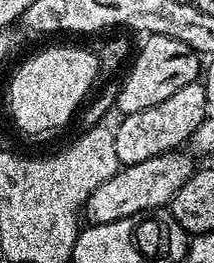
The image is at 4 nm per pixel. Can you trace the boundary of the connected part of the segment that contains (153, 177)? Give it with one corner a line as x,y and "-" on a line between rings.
167,152
152,156
152,160
140,160
140,164
122,166
111,178
104,180
104,184
100,184
100,188
96,188
96,192
92,192
92,196
88,198
84,207
85,217
90,217
89,221
93,224
112,224
116,220
124,220
128,216
158,212
169,207
176,192
180,192
180,188
184,188
184,184
193,176
196,169
196,163
188,155
182,153

